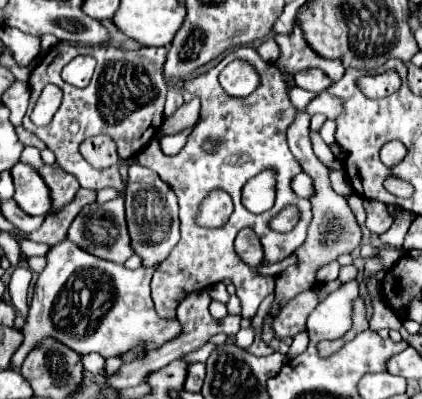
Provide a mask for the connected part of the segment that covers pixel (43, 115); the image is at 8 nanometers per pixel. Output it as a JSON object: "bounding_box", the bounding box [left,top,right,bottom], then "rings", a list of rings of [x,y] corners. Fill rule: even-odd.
{"bounding_box":[31,84,61,126],"rings":[[[47,84],[31,112],[31,122],[35,126],[47,126],[53,120],[59,106],[61,106],[61,88],[55,84]]]}

